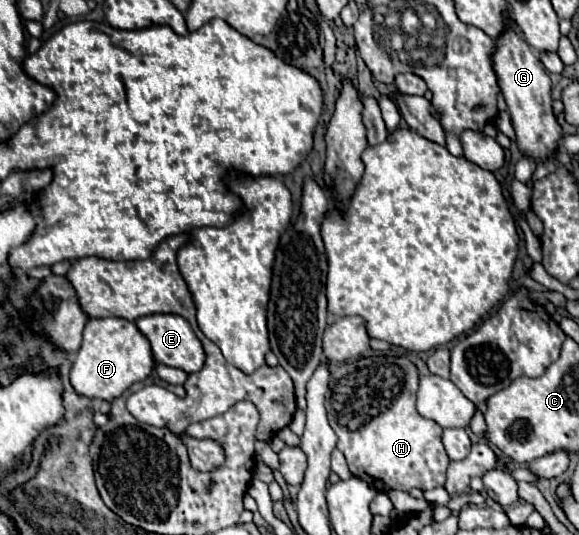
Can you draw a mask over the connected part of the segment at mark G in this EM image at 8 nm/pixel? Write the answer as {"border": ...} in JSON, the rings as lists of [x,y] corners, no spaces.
{"border":[[[511,17],[505,19],[505,29],[495,39],[495,51],[491,55],[491,63],[497,75],[501,93],[505,97],[505,103],[509,107],[509,115],[511,115],[511,121],[517,133],[519,149],[541,161],[549,159],[561,141],[561,127],[557,125],[553,109],[551,109],[551,101],[553,101],[551,79],[545,73],[545,67],[539,61],[539,57],[525,43],[517,23]]]}

